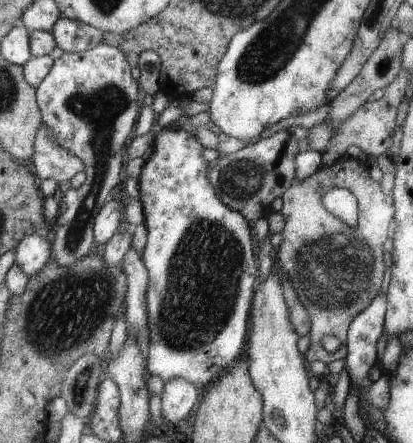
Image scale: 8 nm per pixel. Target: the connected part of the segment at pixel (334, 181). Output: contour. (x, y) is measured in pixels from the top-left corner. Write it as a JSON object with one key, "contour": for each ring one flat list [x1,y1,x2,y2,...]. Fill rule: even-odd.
{"contour":[[347,156,339,157,335,164,320,166,302,182,293,178,281,198,279,212,284,216,285,224,280,232,282,241,274,249,273,265,290,280,311,319,307,334,310,345,304,352,305,360,310,363,321,360,327,365,347,356,348,326,357,314,368,308,380,290,385,272,381,245,385,242,387,222,394,216,395,208,391,196,385,196,377,182,369,178,367,168],[333,187,347,189,356,198,357,218,352,228,329,214,322,205,322,194],[323,336,335,336,340,342,339,348,333,353,326,352,321,347]]}

